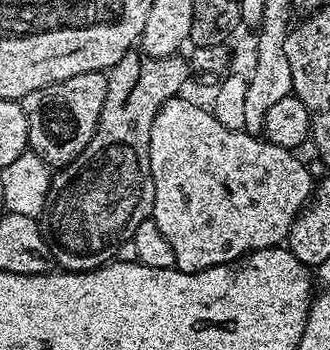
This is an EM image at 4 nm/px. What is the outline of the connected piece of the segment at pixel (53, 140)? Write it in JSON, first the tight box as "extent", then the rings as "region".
{"extent":[22,73,107,166],"region":[[[104,73],[77,74],[65,82],[53,82],[33,90],[22,98],[25,122],[29,122],[29,148],[50,166],[66,166],[89,146],[89,138],[97,130],[101,106],[105,106],[107,78]]]}

